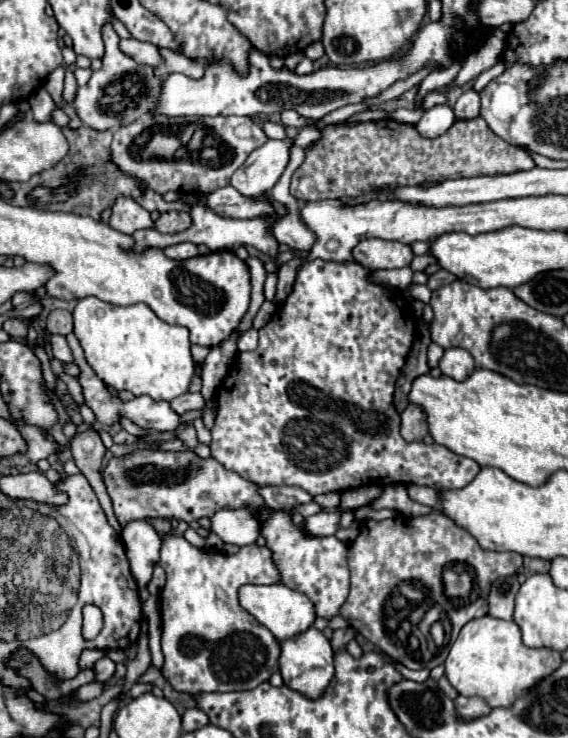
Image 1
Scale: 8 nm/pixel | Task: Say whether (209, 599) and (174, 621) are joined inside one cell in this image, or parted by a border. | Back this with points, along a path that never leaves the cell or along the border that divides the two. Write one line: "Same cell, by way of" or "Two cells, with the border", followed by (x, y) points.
Same cell, by way of (186, 621)

